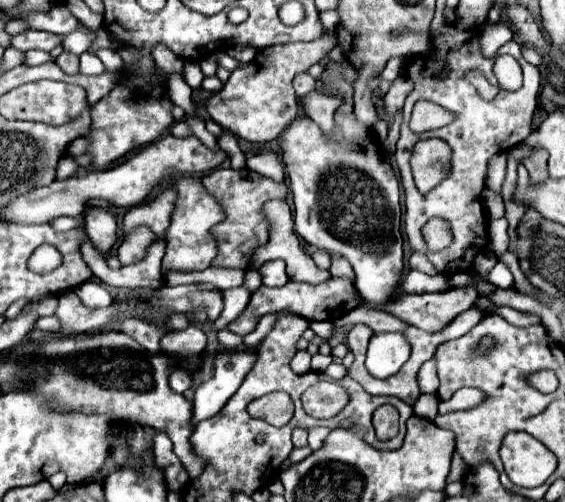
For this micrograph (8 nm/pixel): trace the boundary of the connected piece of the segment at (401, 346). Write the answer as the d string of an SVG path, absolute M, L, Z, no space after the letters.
M374 333L368 345L366 369L372 377L396 375L410 357L410 345L402 333Z

